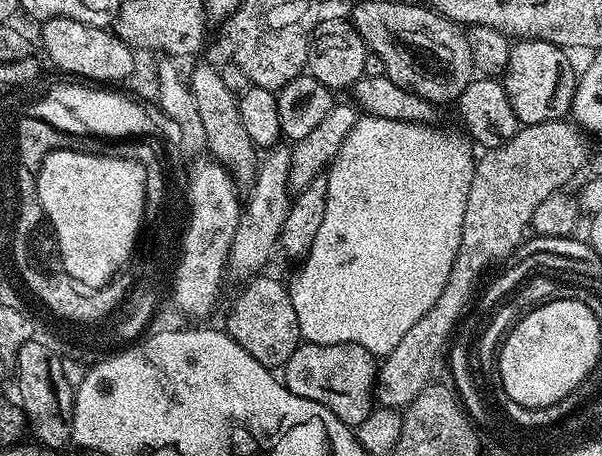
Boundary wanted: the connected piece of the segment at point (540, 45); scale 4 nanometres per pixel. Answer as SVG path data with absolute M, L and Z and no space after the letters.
M519 39L507 50L507 64L501 73L505 95L513 107L516 117L524 126L539 124L552 116L551 104L563 77L563 57L560 46L552 41Z

